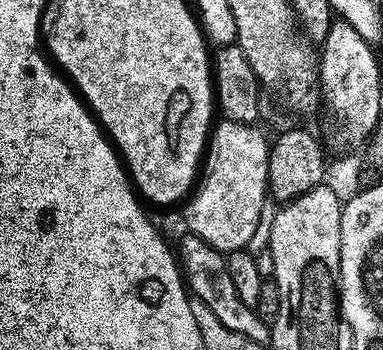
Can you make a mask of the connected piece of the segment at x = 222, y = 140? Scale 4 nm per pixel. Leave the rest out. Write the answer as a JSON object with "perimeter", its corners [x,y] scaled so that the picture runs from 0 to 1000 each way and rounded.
{"perimeter":[[[577,343],[556,371],[554,394],[548,403],[548,429],[543,451],[533,466],[533,497],[525,503],[520,529],[509,543],[504,560],[493,566],[493,574],[478,589],[480,597],[480,631],[491,651],[486,651],[499,669],[522,677],[527,686],[556,703],[569,720],[603,729],[616,720],[629,720],[642,709],[650,709],[653,689],[666,677],[684,620],[689,614],[689,597],[695,591],[695,557],[705,551],[705,520],[708,520],[708,411],[700,409],[692,386],[676,371],[679,363],[661,354],[621,351],[611,346]]]}

